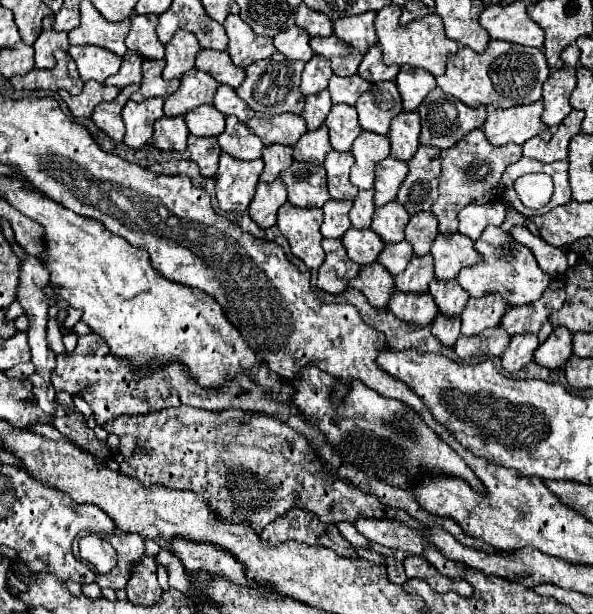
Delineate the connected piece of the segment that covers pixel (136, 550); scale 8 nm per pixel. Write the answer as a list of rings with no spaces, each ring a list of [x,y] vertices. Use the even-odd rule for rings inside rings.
[[[116,528],[114,534],[108,536],[110,543],[118,553],[116,568],[112,574],[102,575],[100,579],[101,588],[112,588],[114,590],[125,588],[128,578],[130,578],[130,568],[144,556],[144,538],[134,532],[126,532]]]

